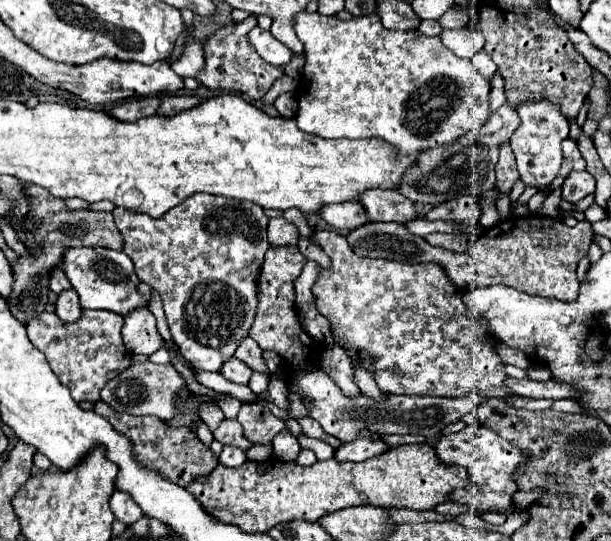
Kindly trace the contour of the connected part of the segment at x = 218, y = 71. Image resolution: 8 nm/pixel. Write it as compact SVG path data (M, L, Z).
M248 16L242 22L226 24L218 28L204 44L204 68L196 74L202 86L210 90L234 90L234 92L244 92L252 100L260 100L270 86L284 76L284 70L280 66L272 66L264 62L258 52L252 48L248 42L248 32L256 26L256 18Z

